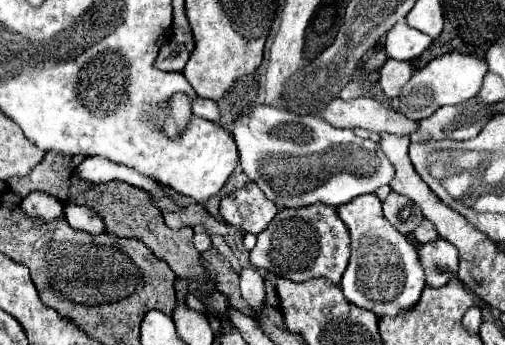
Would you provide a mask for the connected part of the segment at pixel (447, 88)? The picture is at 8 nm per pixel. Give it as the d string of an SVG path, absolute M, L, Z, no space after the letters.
M447 52L447 56L439 56L431 60L425 68L413 74L409 84L405 84L397 106L411 120L429 118L439 106L459 104L477 96L477 92L481 90L485 72L487 72L485 60L479 60L477 56L463 56L461 52Z

